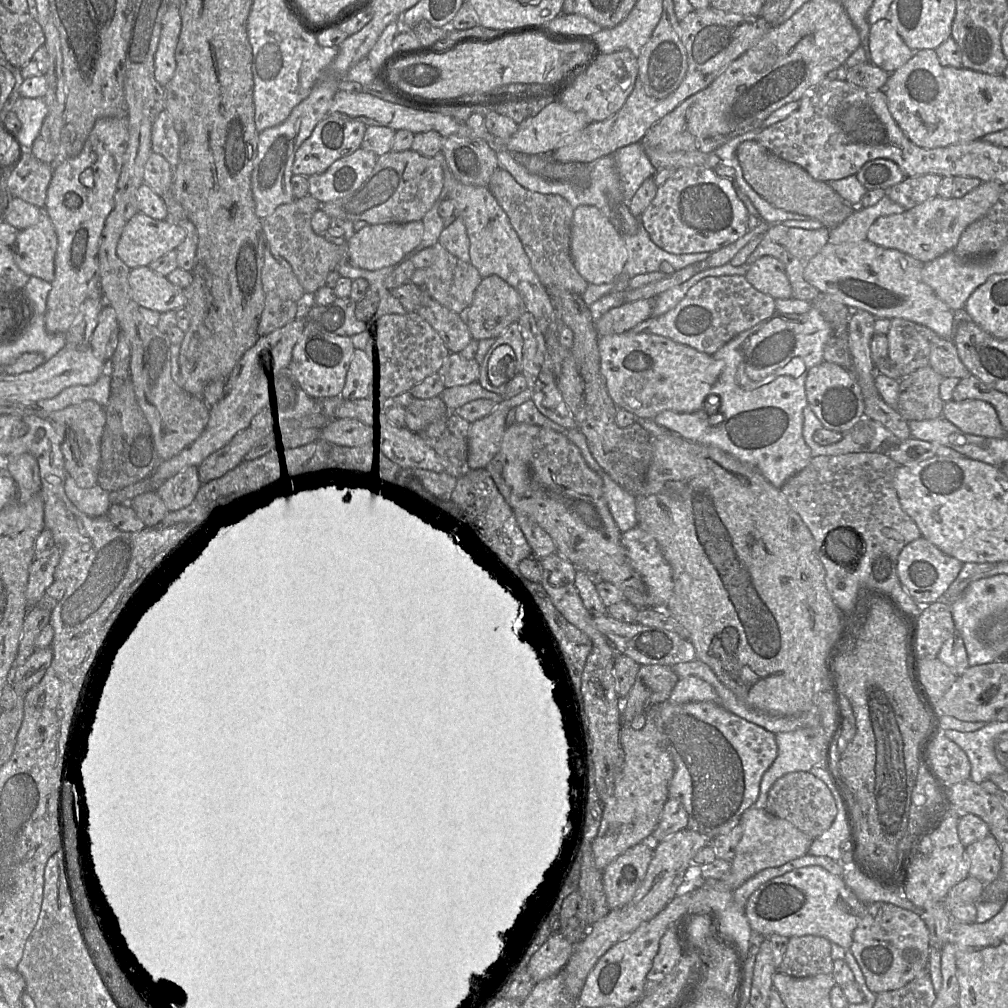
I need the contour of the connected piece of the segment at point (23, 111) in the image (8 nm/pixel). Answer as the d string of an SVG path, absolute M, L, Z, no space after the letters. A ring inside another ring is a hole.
M19 97L13 112L22 123L22 129L15 138L25 150L31 150L48 114L45 99Z

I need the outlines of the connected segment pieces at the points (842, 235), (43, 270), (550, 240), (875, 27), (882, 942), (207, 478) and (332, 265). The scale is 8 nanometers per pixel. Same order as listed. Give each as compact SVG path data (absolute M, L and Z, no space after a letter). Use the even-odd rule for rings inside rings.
M887 195L872 206L855 207L851 215L841 224L829 230L828 242L837 244L866 240L868 229L876 219L904 210L906 209L903 206L893 202Z
M43 210L35 225L20 231L11 250L15 263L24 273L52 283L57 247L56 230L47 212Z
M499 167L490 177L488 189L507 214L531 267L544 287L563 288L581 296L588 282L577 272L570 256L570 229L574 211L570 203L560 195L541 194L522 187Z
M889 19L871 25L869 32L870 62L890 75L914 55Z
M875 902L866 905L865 915L853 933L850 950L864 974L867 987L875 994L902 988L929 971L929 930L923 918L891 903Z
M248 427L239 431L224 447L208 456L198 467L201 484L215 480L233 470L246 454L266 435Z
M307 195L278 206L270 216L261 219L268 248L290 263L307 296L312 296L321 287L326 286L329 274L337 270L342 263L348 263L345 241L328 240L312 229L311 219L318 209L320 202Z

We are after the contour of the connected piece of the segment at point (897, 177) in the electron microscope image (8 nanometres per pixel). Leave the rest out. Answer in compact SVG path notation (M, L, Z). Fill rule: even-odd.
M878 158L866 162L856 173L856 177L867 190L887 190L906 176L892 160Z

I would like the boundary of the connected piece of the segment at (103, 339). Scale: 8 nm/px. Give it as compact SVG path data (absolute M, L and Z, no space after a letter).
M105 303L100 311L97 326L90 339L94 355L108 364L116 349L120 328L115 310Z

